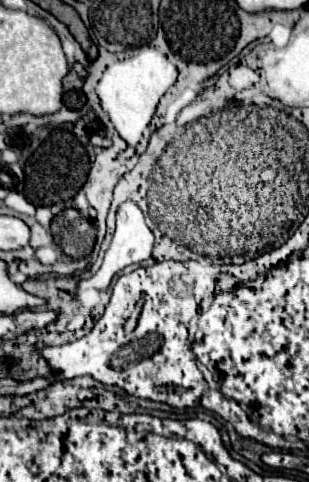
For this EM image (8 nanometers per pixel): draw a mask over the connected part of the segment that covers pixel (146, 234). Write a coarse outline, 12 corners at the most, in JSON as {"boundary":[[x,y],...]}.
{"boundary":[[132,201],[116,213],[114,239],[96,275],[78,283],[104,289],[152,255],[154,235]]}

